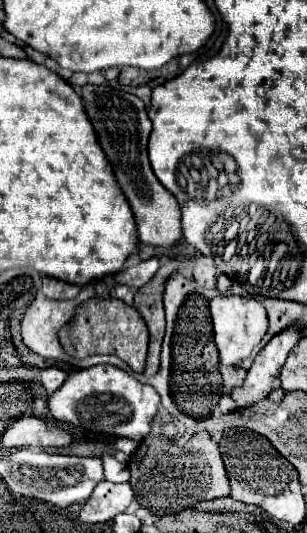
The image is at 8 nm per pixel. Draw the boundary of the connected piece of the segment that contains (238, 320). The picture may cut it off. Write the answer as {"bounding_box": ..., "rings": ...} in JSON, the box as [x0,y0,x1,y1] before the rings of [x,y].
{"bounding_box":[210,296,268,364],"rings":[[[216,296],[210,300],[210,314],[212,314],[212,324],[214,324],[214,340],[216,340],[222,364],[234,364],[234,362],[248,358],[252,348],[256,344],[260,344],[260,340],[264,338],[266,328],[268,328],[268,318],[264,316],[264,306],[260,306],[260,302],[254,298]]]}

